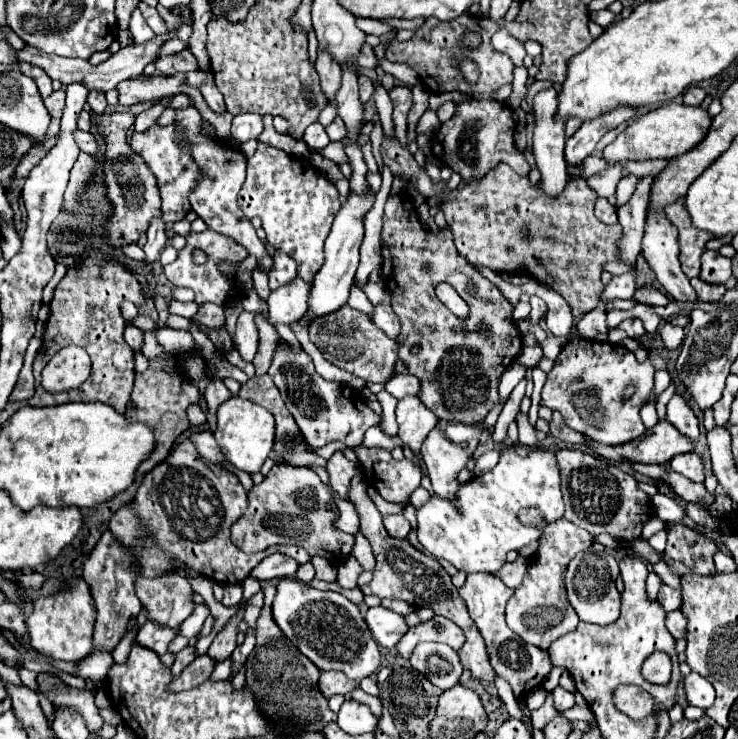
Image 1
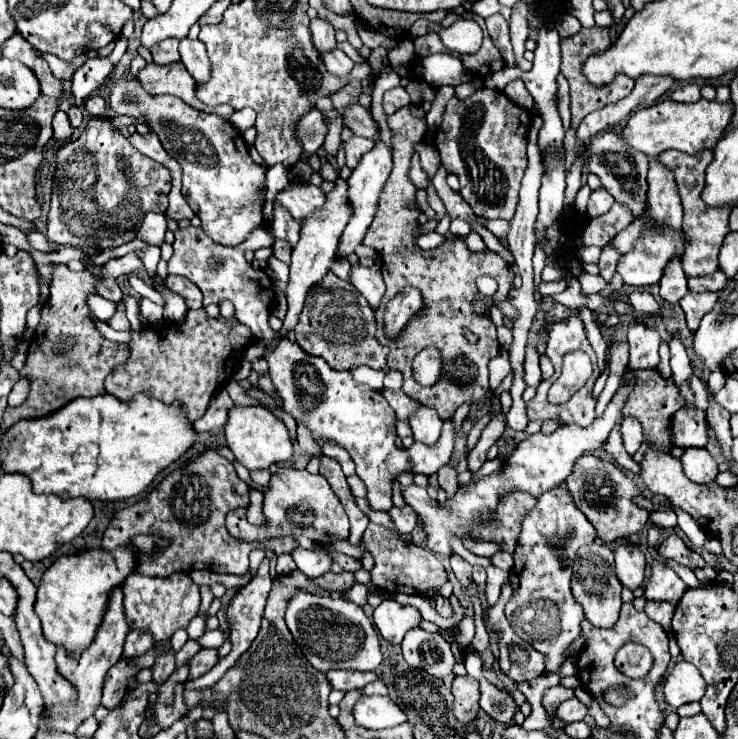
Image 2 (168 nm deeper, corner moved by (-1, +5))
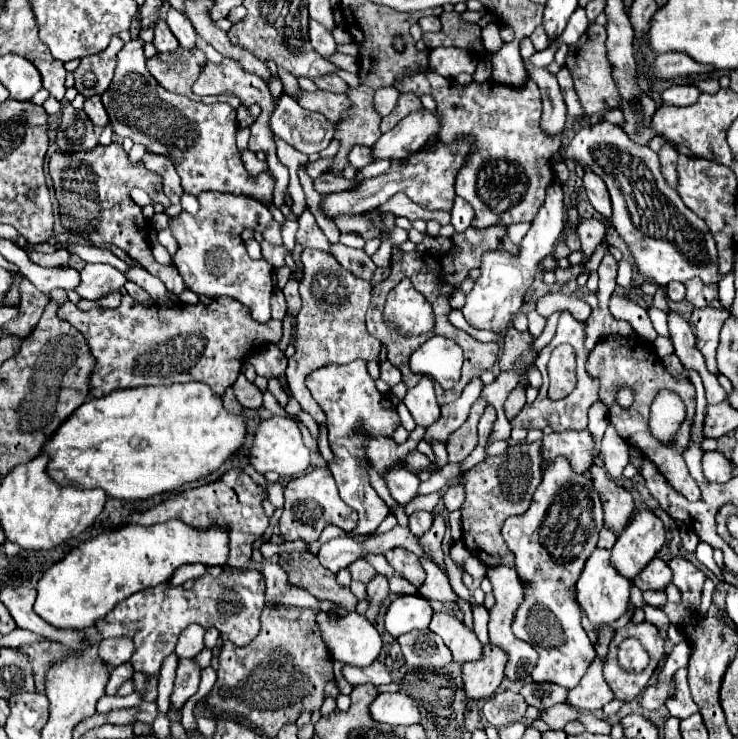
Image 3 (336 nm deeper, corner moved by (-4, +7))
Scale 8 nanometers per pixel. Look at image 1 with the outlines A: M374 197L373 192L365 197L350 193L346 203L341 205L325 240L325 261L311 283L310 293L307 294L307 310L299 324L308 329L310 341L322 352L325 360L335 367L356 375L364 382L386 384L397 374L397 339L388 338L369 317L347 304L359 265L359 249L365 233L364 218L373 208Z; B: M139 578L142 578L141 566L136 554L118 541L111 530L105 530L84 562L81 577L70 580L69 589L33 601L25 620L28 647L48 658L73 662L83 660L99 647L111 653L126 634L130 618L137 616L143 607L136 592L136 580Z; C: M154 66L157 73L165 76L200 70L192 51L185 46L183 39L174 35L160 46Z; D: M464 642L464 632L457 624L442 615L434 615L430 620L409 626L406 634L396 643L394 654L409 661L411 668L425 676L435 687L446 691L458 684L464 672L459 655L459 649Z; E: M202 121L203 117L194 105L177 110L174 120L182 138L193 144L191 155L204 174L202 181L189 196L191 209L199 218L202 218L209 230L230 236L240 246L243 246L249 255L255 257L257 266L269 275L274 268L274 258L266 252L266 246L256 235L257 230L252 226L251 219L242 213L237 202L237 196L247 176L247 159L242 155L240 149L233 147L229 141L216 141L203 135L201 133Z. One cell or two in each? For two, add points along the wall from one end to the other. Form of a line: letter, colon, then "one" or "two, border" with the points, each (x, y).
A: two, border (346, 304), (331, 314), (317, 318), (307, 328)
B: two, border (81, 576), (87, 584), (94, 605), (93, 648)
C: two, border (187, 48), (171, 53), (156, 58)
D: two, border (458, 651), (442, 642), (422, 641), (411, 652), (409, 660)
E: one

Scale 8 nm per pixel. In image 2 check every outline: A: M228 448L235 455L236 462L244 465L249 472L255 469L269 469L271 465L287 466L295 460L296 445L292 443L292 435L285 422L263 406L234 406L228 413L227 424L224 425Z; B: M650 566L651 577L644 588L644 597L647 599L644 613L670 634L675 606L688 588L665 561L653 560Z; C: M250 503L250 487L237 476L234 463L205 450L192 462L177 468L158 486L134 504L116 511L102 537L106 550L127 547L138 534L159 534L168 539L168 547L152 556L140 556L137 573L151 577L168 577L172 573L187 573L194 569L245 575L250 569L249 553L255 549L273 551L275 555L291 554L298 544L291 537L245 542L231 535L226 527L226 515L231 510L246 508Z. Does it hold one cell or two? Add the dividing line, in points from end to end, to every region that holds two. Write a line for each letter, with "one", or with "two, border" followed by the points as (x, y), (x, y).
A: one
B: two, border (647, 600), (664, 600), (674, 606)
C: one

